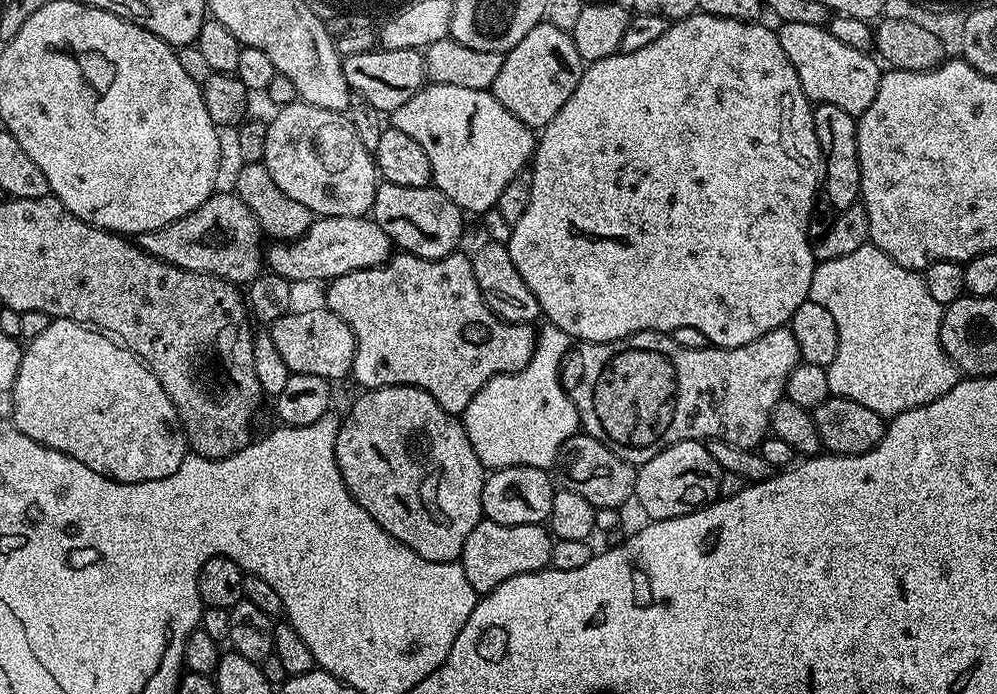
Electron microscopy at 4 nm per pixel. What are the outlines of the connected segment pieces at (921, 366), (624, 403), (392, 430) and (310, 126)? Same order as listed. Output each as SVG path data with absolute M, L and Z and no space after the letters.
M865 246L854 250L854 254L844 255L843 258L830 258L829 260L819 261L812 275L808 299L813 300L819 306L824 306L830 312L831 317L834 318L834 325L837 326L837 354L835 354L834 360L827 367L831 395L845 396L854 402L859 402L861 406L874 410L874 414L891 418L902 414L906 410L914 410L918 406L926 406L938 398L942 398L942 394L954 390L954 386L961 380L962 373L960 369L946 354L946 350L940 341L945 305L934 302L934 298L930 298L930 290L926 290L926 282L919 271L906 266L898 266L898 262L894 262L894 258L887 256L880 248Z
M788 326L770 330L766 334L762 334L762 338L737 348L709 346L702 349L687 349L686 346L680 346L672 340L671 335L662 332L636 332L621 340L611 340L601 344L577 343L564 357L560 370L560 382L564 385L565 394L574 402L574 406L578 410L580 428L587 435L593 436L595 440L605 444L610 450L614 450L614 454L618 454L618 458L622 458L633 466L639 466L650 462L650 458L654 458L654 454L658 454L678 442L686 442L687 440L699 440L701 442L721 440L722 442L730 442L739 448L755 449L760 441L769 435L772 411L776 409L779 400L785 399L786 378L790 374L790 370L794 370L796 365L801 363L801 360L797 339L794 338L794 334Z
M395 384L359 394L352 409L342 416L336 435L338 470L350 494L378 526L386 529L399 544L410 546L423 560L443 564L459 561L466 537L484 516L482 486L486 475L484 463L474 454L463 423L453 413L442 410L430 394L414 386Z
M295 102L279 109L277 117L267 123L265 150L262 159L264 169L274 178L274 184L286 198L302 202L313 217L368 216L372 211L378 183L376 162L371 151L362 144L354 132L349 117L339 112L322 110L303 102Z

